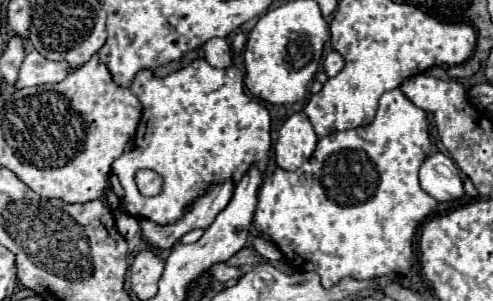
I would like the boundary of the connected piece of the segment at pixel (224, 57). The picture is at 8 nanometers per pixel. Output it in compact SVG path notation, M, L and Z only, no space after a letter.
M214 37L214 39L208 39L204 45L202 45L202 51L204 51L204 57L206 61L212 65L212 67L226 67L226 65L232 65L232 49L228 45L226 39L220 39L220 37Z

